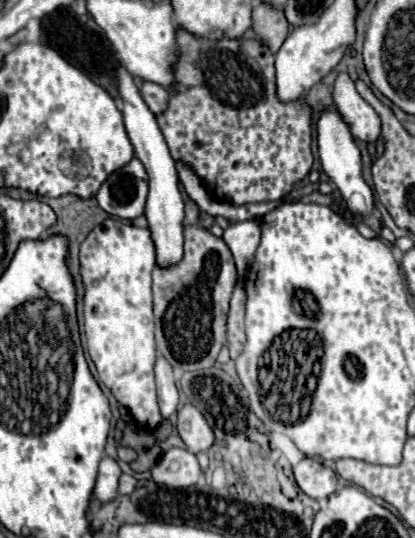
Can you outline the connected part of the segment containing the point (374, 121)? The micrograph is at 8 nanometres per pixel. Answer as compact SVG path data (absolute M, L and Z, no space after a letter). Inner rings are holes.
M340 73L334 83L334 105L350 125L352 133L360 141L376 141L380 137L380 117L378 113L358 95L354 81Z

